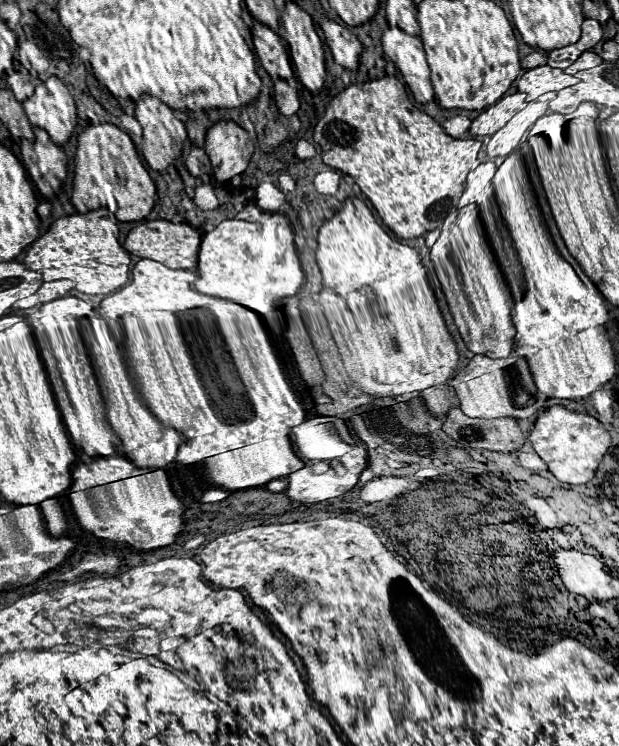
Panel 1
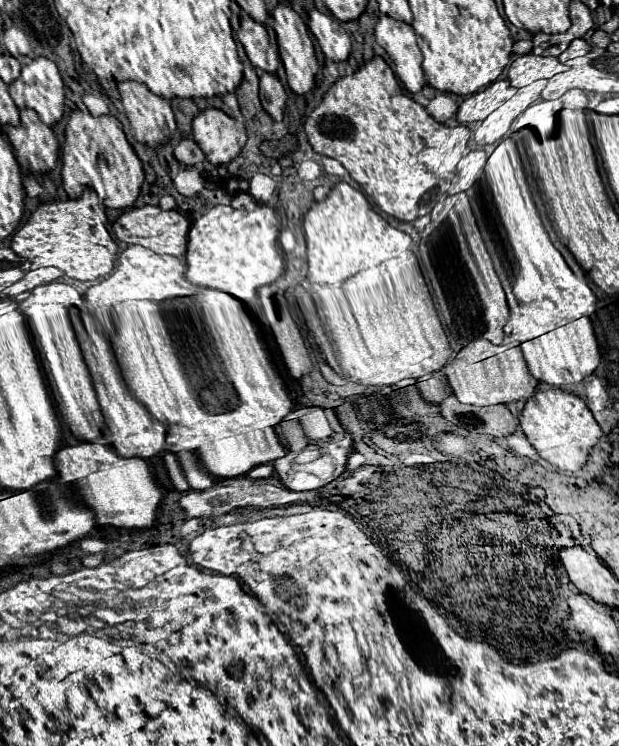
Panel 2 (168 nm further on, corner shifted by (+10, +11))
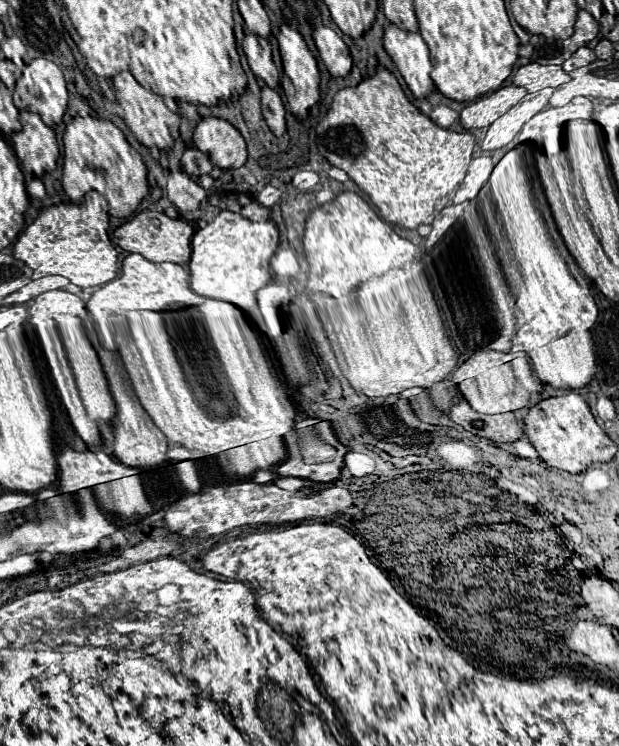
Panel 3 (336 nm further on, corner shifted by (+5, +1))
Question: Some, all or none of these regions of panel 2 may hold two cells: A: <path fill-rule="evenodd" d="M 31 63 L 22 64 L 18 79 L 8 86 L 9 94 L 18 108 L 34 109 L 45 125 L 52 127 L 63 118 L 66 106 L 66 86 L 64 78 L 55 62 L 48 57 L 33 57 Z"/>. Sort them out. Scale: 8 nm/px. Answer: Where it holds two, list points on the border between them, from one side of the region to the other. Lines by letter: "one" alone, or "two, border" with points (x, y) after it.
A: one

